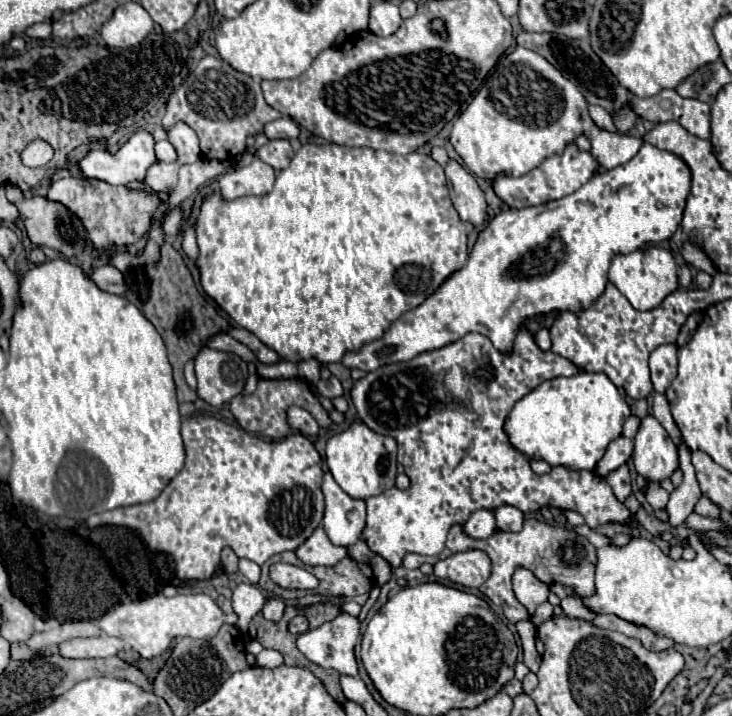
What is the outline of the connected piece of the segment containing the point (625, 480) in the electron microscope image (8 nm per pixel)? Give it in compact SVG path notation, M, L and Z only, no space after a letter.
M625 464L619 470L611 472L607 482L613 488L613 494L617 496L619 502L625 502L629 498L629 494L631 494L631 478L629 478L629 470L627 470Z

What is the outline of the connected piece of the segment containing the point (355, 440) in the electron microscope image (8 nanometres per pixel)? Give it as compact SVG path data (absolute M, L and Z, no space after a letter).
M363 422L351 424L345 432L335 434L327 442L327 468L333 474L335 482L345 490L351 498L367 500L385 492L395 484L397 470L397 444L389 436L375 434Z

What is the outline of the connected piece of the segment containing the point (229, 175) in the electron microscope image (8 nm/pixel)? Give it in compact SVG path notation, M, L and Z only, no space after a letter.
M257 156L247 166L237 166L219 178L223 198L233 200L249 194L269 194L275 184L275 170Z

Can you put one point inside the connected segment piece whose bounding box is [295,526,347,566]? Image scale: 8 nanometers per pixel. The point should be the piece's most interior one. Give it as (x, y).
(317, 550)

